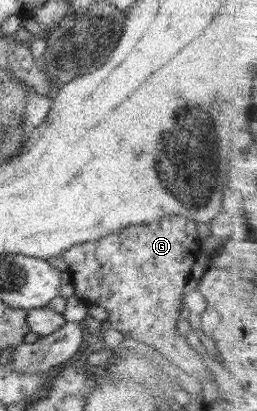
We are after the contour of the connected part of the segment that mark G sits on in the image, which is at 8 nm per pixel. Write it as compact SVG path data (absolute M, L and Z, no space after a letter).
M167 215L153 223L125 227L123 231L100 240L72 245L60 256L68 263L68 271L74 284L74 295L88 307L99 305L109 313L111 328L120 331L125 338L135 339L154 347L181 367L181 353L187 353L187 340L177 332L177 318L181 311L183 288L197 274L202 263L197 253L197 225L183 215Z

